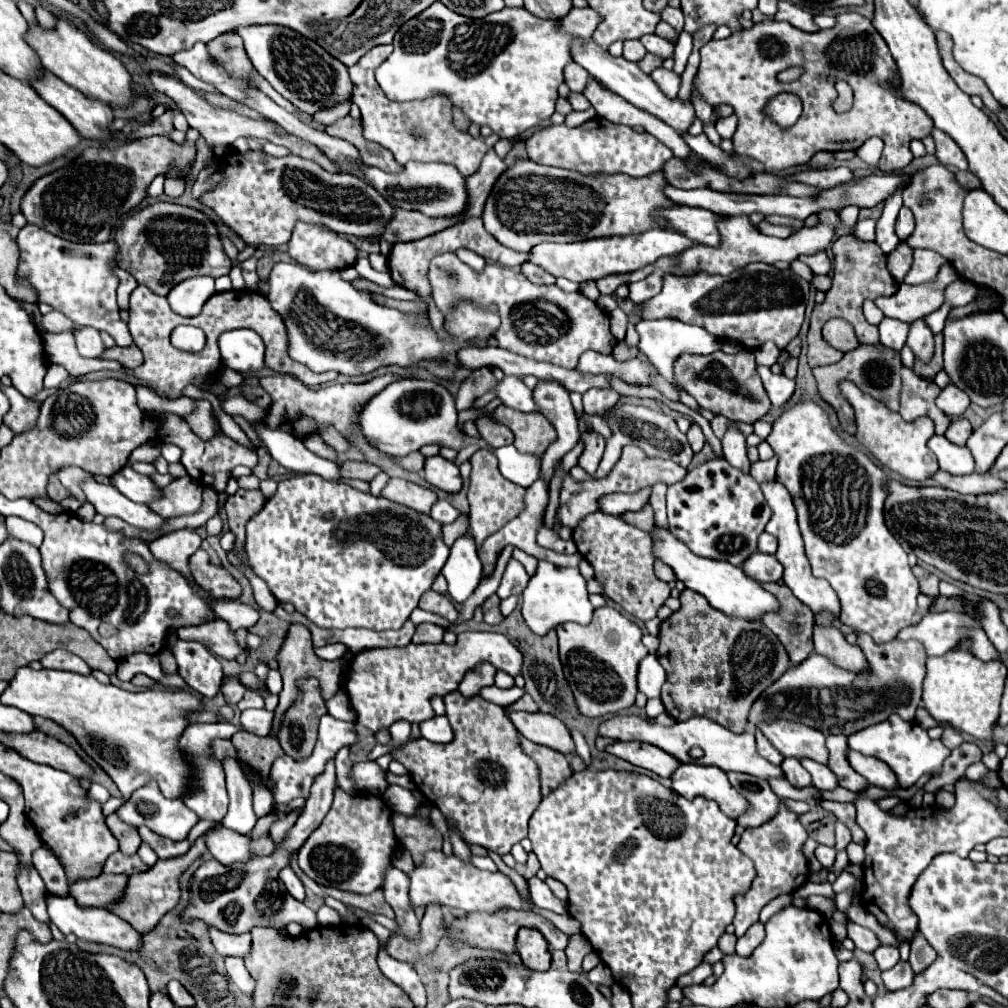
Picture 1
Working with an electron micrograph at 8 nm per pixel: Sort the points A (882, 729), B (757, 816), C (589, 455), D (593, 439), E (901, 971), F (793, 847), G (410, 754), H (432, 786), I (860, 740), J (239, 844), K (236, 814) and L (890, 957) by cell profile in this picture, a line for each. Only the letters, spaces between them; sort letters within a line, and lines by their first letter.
A I
B
C D
E
F
G H
J
K
L

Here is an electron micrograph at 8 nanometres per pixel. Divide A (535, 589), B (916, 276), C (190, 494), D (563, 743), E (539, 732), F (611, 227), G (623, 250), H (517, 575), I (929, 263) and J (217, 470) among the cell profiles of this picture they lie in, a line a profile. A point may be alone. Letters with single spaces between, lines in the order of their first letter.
A
B I
C
D E
F
G
H
J

